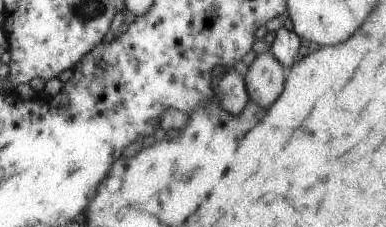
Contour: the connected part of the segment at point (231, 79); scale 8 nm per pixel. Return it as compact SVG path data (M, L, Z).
M233 67L230 73L222 77L219 87L214 89L219 103L233 115L239 115L250 100L244 73L241 67Z

